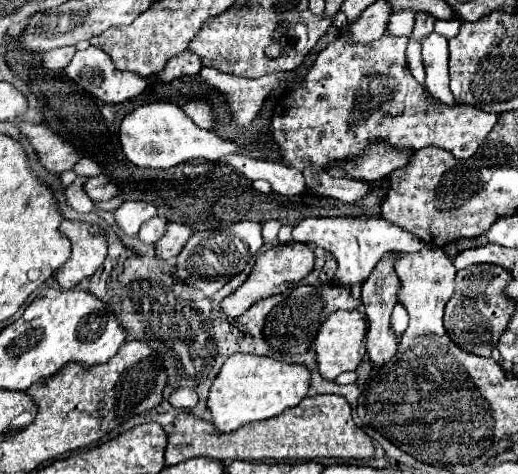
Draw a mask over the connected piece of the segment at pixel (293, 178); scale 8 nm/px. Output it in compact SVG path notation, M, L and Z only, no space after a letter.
M227 155L227 157L221 157L221 161L225 165L239 169L249 179L265 179L273 187L273 191L285 197L295 197L305 191L303 173L295 167L269 163L269 161L255 161L255 159L239 157L239 155Z

